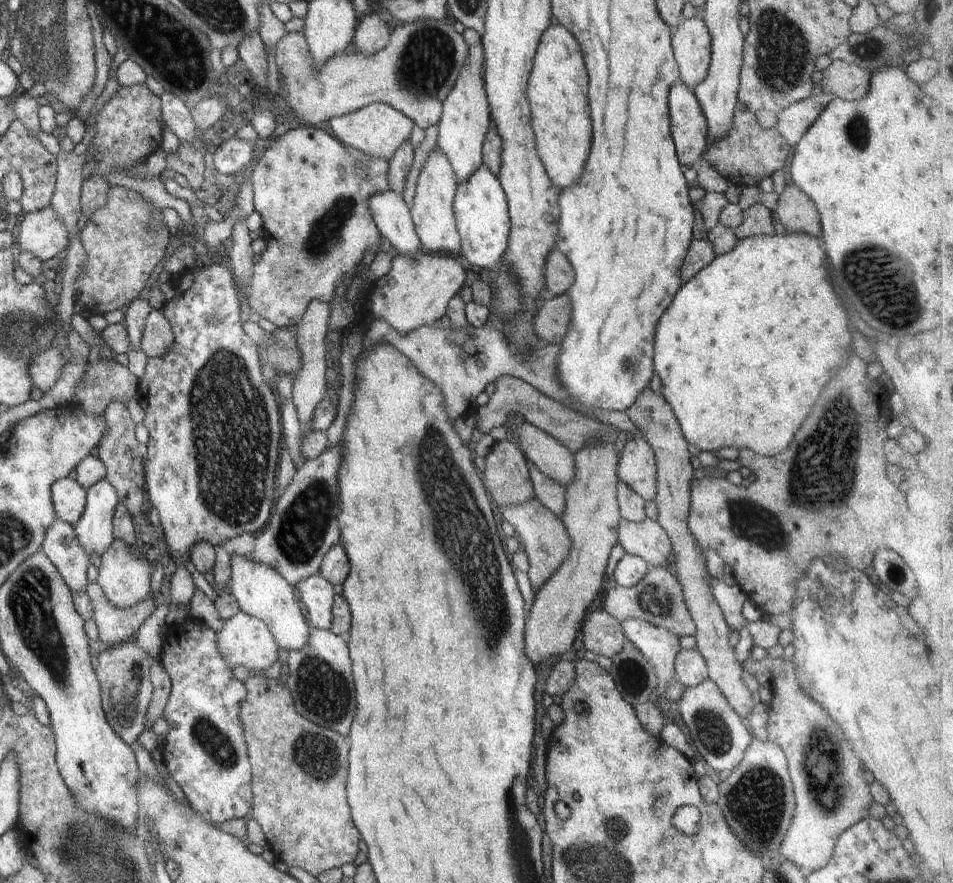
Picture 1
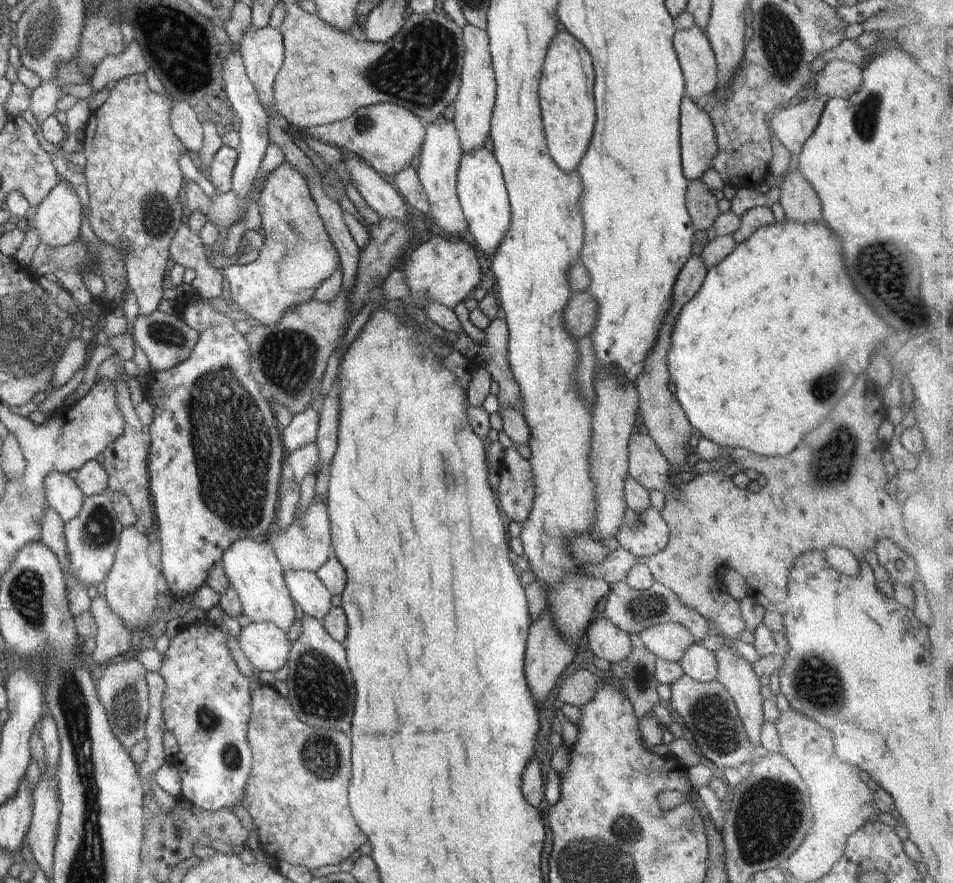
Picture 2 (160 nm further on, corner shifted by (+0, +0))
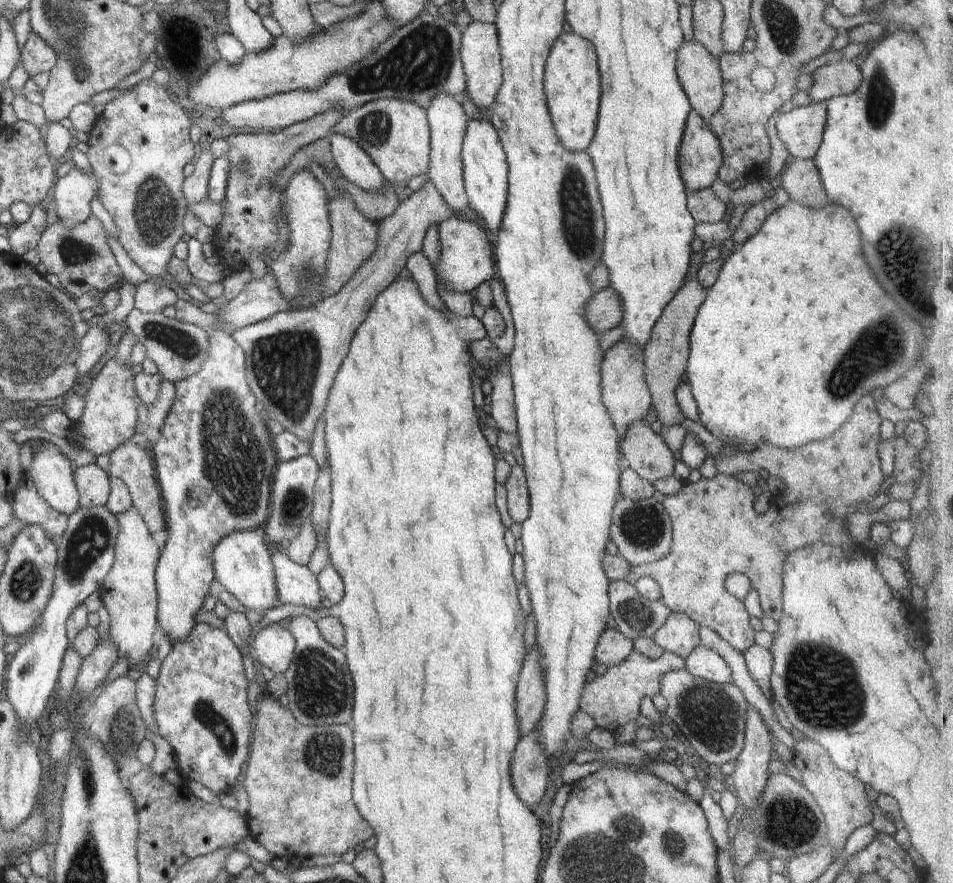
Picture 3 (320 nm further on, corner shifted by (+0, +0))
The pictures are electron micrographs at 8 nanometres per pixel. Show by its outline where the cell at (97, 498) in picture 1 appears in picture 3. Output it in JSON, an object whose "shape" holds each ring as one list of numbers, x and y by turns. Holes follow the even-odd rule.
{"shape":[[100,505,89,509,79,507,76,512,67,516,67,529,64,534,53,541,57,548,57,563,53,589,48,604,42,611,40,622,35,626,30,640,9,658,7,671,5,672,6,698,12,703,17,719,20,719,21,733,24,736,29,736,30,725,42,716,42,712,48,706,48,700,52,697,54,690,58,688,57,679,60,668,62,668,62,658,64,658,64,654,66,654,66,650,70,646,65,627,66,621,73,613,73,610,82,605,92,592,100,590,101,584,108,576,115,559,117,534,116,517,108,510,107,506]]}

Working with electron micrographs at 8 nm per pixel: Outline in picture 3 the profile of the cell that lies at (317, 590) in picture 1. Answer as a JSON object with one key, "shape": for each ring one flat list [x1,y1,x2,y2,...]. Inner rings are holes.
{"shape":[[273,549,272,564,276,579,276,592,281,604,295,604,322,608,320,587,317,577,308,569,294,563,284,549]]}

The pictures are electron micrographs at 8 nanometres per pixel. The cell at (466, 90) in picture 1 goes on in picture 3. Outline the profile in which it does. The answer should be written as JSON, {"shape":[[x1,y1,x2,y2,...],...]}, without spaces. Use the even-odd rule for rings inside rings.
{"shape":[[473,21,459,27,461,30,461,61,467,78,467,90,478,108,489,108,494,104,500,85,503,83,501,52,495,24]]}

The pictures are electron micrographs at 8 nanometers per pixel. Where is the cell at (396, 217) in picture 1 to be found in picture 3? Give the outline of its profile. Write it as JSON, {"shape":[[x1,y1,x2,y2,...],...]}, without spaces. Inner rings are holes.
{"shape":[[340,133,328,136,337,170,348,181,365,191,383,191,384,177,360,145]]}

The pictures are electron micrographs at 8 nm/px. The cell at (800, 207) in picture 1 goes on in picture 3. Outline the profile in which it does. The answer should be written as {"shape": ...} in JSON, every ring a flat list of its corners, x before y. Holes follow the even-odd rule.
{"shape":[[792,158,785,165,781,178,781,186,792,201,810,208,826,206,831,202,814,159]]}

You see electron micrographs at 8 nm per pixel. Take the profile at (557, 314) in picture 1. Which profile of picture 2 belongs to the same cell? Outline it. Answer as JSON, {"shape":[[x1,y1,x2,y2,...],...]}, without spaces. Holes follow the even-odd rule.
{"shape":[[588,291,573,294,563,314,567,331,576,340,590,335,597,322,597,312,596,299]]}

